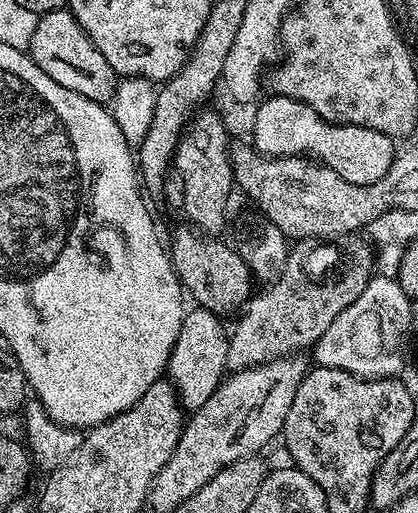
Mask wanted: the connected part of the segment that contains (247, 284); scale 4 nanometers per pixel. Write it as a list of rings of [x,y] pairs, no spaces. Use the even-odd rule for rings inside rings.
[[[183,226],[173,233],[172,243],[170,239],[172,267],[180,279],[180,286],[191,298],[193,295],[197,299],[195,302],[199,306],[218,316],[223,316],[224,311],[239,312],[254,294],[252,270],[246,265],[239,250],[235,246],[232,248],[219,243],[219,238],[205,237],[191,226]]]

